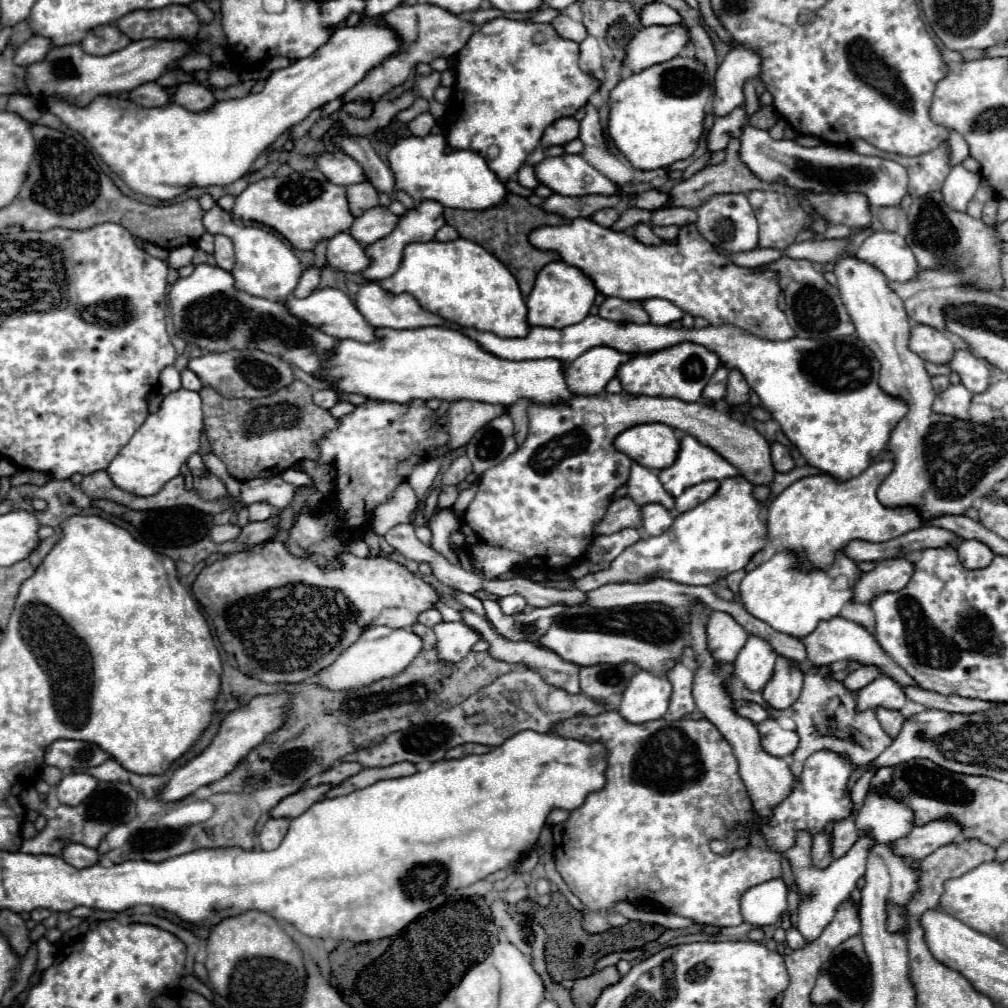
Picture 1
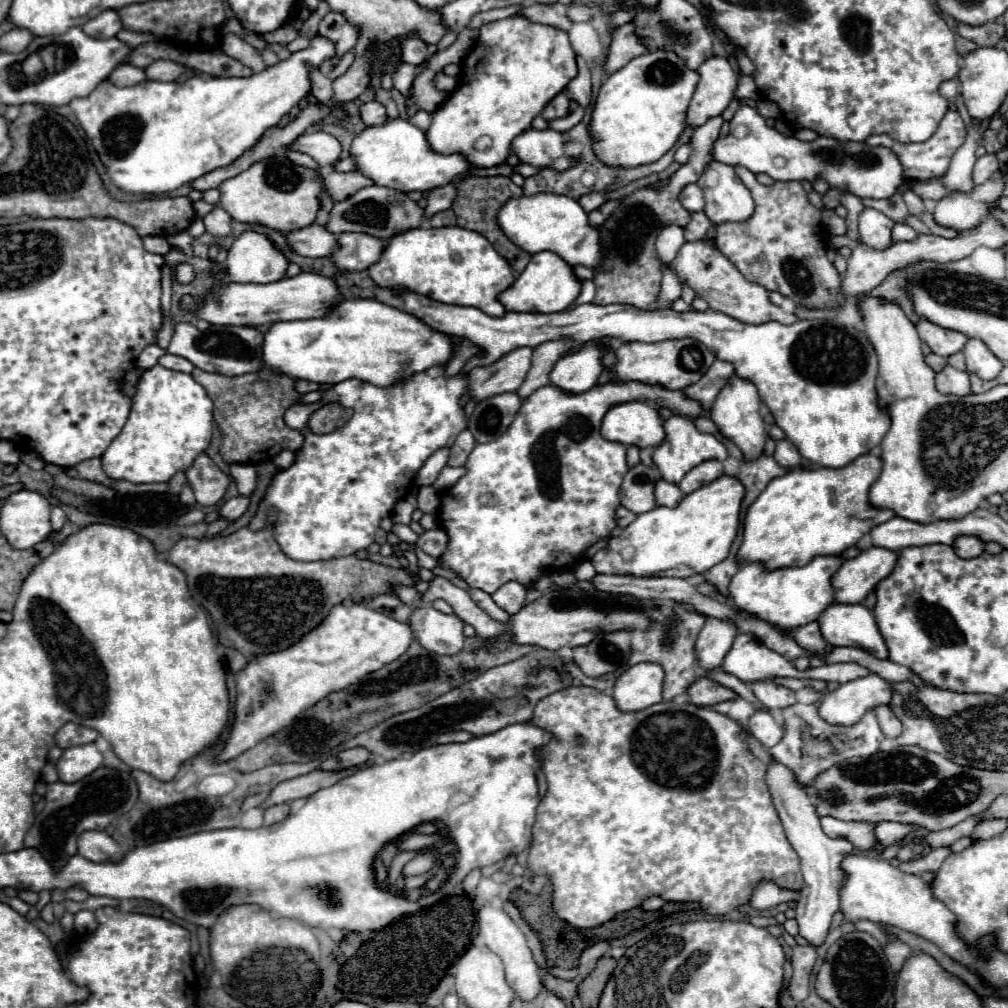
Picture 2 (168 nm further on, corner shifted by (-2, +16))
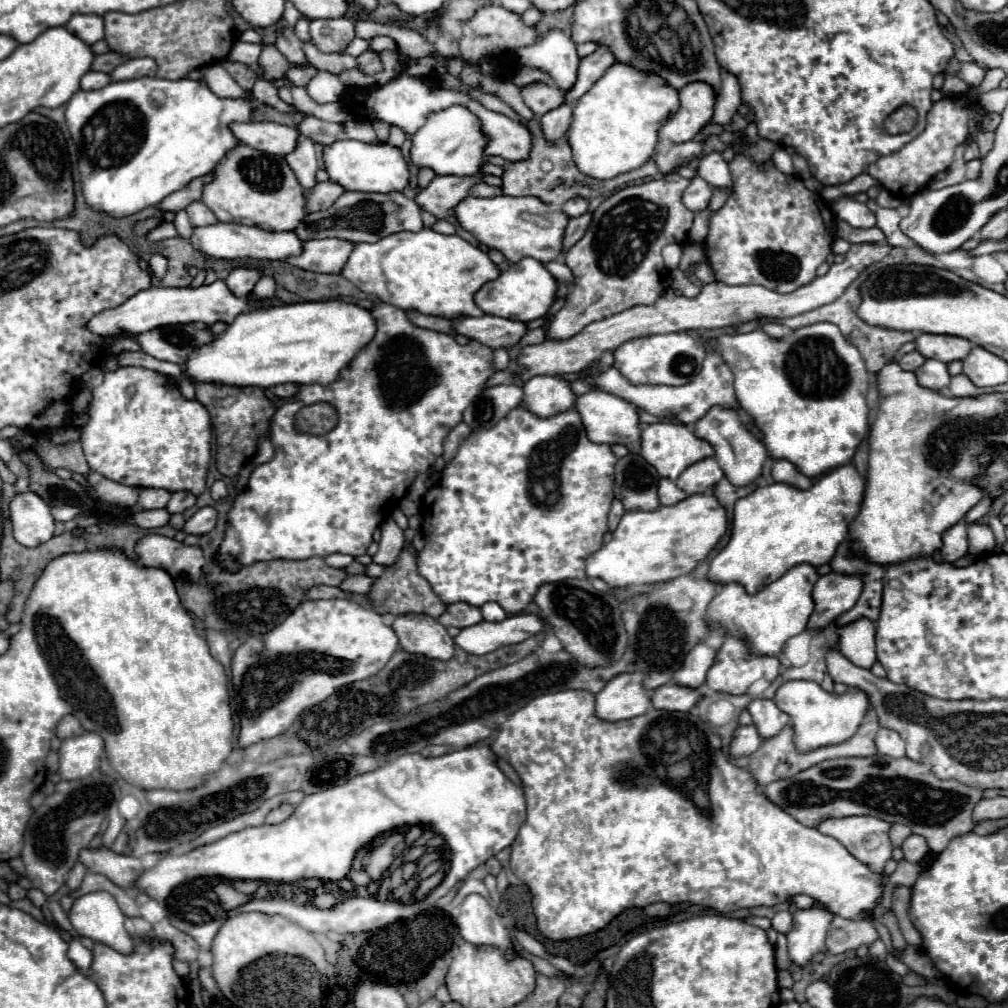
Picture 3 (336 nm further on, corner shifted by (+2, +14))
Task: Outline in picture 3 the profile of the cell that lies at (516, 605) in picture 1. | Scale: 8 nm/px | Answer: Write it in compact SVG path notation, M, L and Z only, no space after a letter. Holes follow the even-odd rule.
M486 602L480 610L482 610L484 620L490 620L490 622L500 622L500 620L504 620L508 616L498 602Z

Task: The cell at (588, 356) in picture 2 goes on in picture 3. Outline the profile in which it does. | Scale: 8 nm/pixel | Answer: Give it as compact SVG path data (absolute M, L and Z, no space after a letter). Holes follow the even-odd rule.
M550 374L530 378L528 382L524 382L522 390L522 406L538 416L554 416L558 412L570 410L578 398L568 380Z

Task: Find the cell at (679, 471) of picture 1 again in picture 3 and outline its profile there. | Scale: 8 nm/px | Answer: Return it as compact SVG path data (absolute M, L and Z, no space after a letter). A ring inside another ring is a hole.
M658 422L642 430L642 458L646 458L646 462L650 462L662 478L676 480L688 466L692 466L694 462L700 462L702 458L710 458L710 456L714 456L714 448L706 440L698 438L684 424Z

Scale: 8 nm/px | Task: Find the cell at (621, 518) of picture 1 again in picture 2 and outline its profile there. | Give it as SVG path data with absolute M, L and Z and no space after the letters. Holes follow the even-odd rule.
M636 464L628 468L624 480L622 480L622 506L632 510L634 514L650 512L656 508L654 500L654 484L660 480L658 468Z

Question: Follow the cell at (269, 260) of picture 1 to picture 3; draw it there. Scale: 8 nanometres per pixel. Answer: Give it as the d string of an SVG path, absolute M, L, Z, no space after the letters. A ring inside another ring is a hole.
M234 268L228 278L226 284L228 288L236 294L236 296L246 296L252 292L252 288L256 286L256 282L262 278L262 274L254 268Z

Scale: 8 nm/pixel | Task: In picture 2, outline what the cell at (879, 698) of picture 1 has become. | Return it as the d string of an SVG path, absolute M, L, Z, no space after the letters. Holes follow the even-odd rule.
M868 674L840 684L822 696L818 714L834 726L854 726L872 708L890 702L890 684L878 674Z

